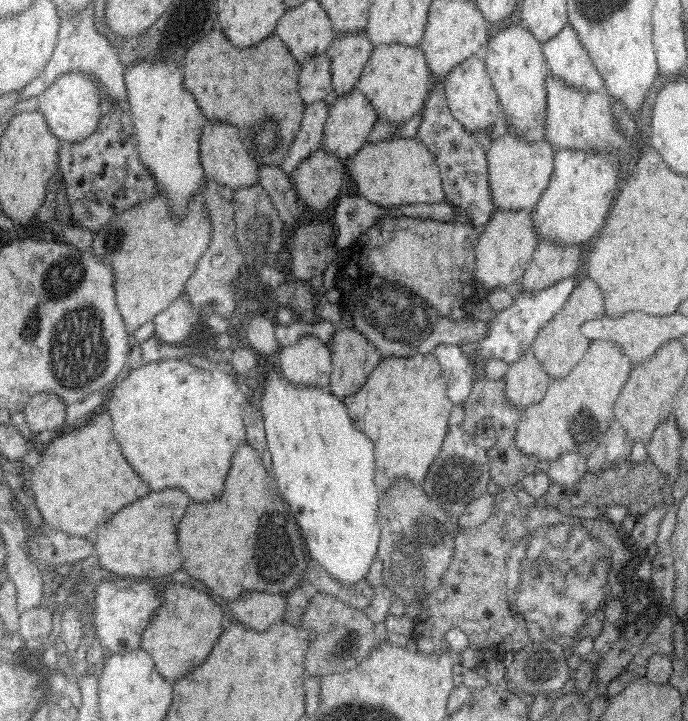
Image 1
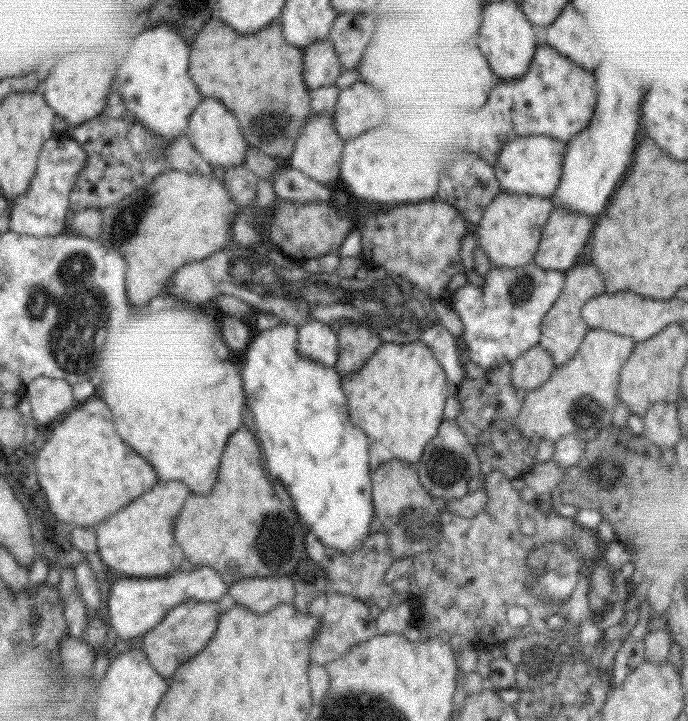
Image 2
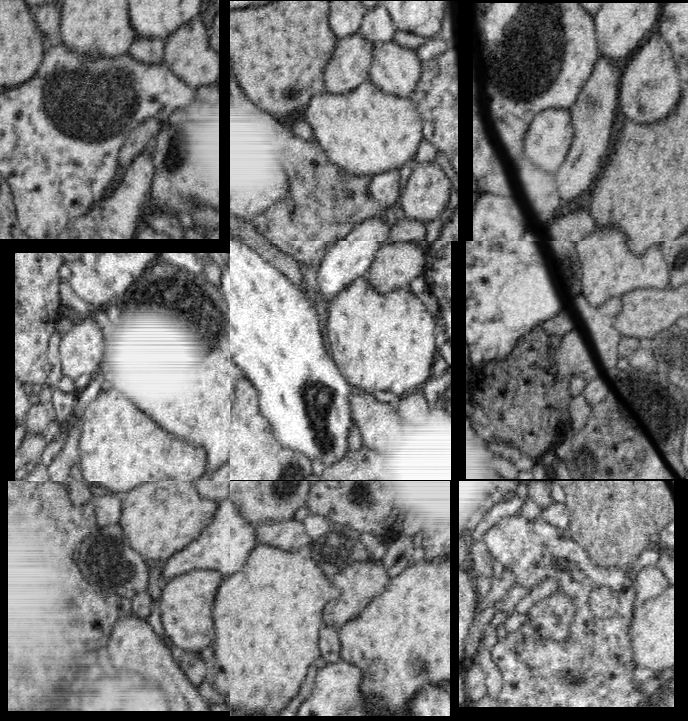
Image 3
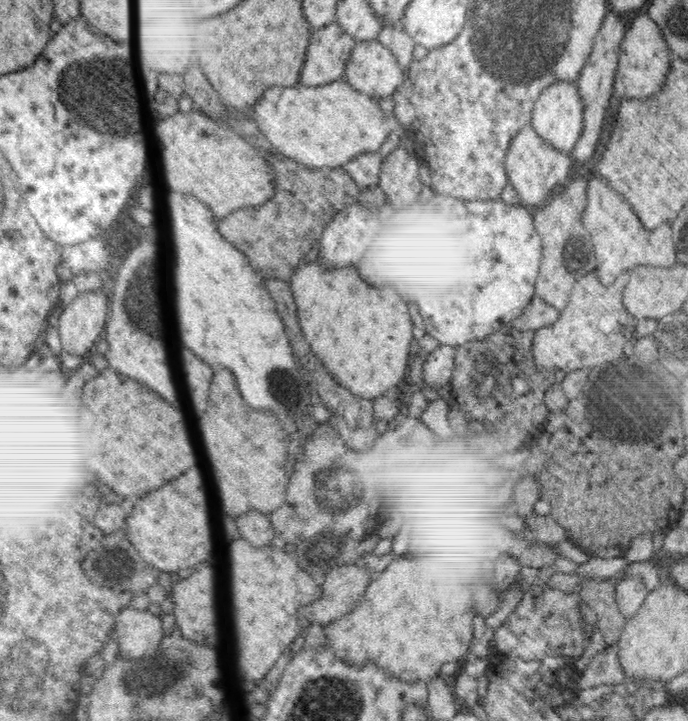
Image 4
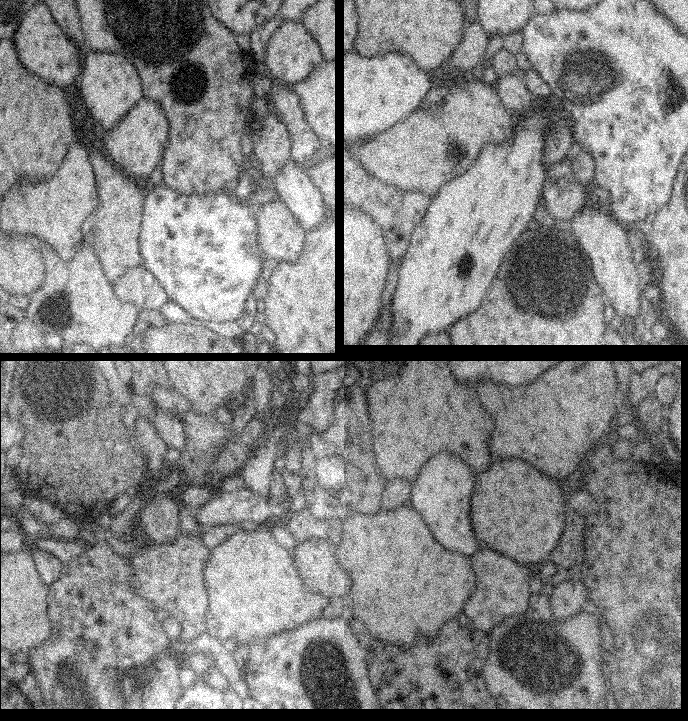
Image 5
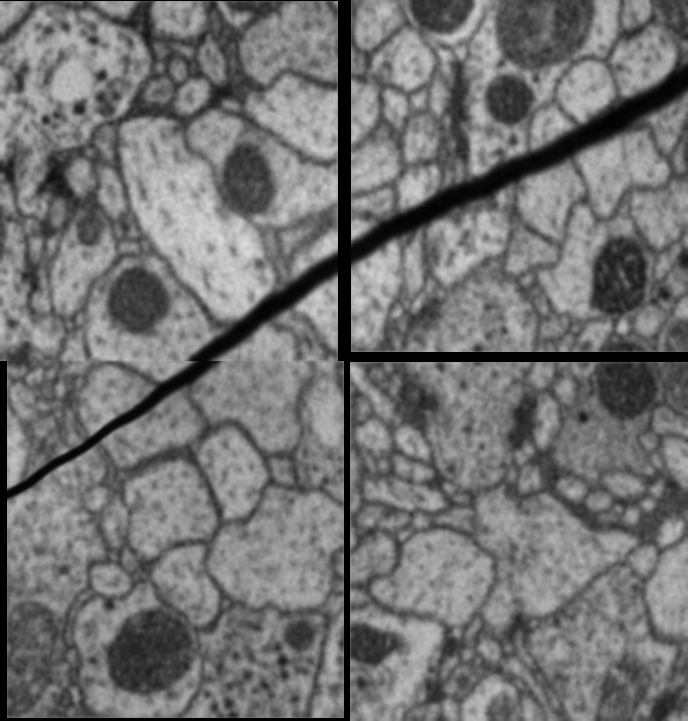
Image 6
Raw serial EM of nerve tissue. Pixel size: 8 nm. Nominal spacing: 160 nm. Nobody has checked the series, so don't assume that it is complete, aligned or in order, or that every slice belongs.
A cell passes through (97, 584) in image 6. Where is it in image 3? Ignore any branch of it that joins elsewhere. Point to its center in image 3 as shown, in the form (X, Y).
(134, 645)

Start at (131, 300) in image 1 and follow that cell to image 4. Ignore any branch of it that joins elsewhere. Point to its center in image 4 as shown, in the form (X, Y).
(186, 152)

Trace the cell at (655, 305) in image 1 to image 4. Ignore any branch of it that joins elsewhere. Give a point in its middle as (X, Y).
(663, 148)

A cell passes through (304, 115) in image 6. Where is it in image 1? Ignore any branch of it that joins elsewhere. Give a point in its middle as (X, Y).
(400, 171)

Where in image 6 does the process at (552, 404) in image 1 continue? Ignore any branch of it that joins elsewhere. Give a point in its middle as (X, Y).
(610, 269)

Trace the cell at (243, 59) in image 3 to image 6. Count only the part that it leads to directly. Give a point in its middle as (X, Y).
(304, 37)

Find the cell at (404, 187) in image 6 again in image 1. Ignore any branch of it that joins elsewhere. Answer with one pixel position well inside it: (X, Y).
(308, 365)

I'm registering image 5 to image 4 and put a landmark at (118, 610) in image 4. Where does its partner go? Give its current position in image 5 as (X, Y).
(579, 600)

